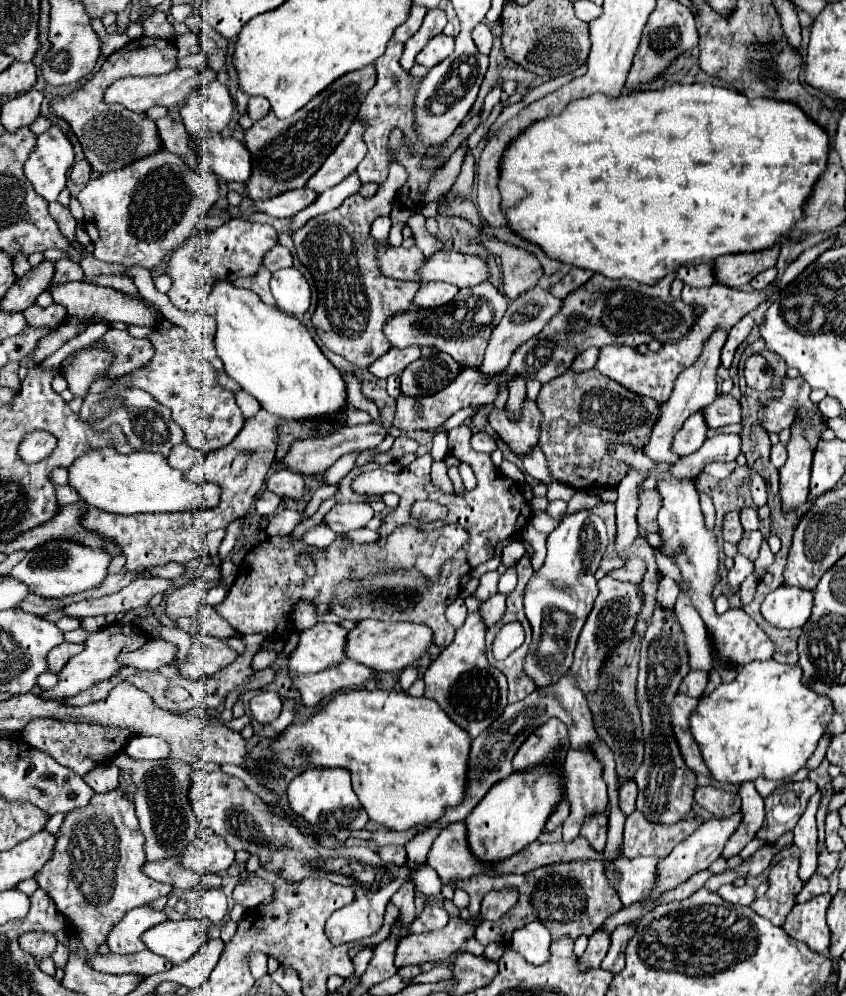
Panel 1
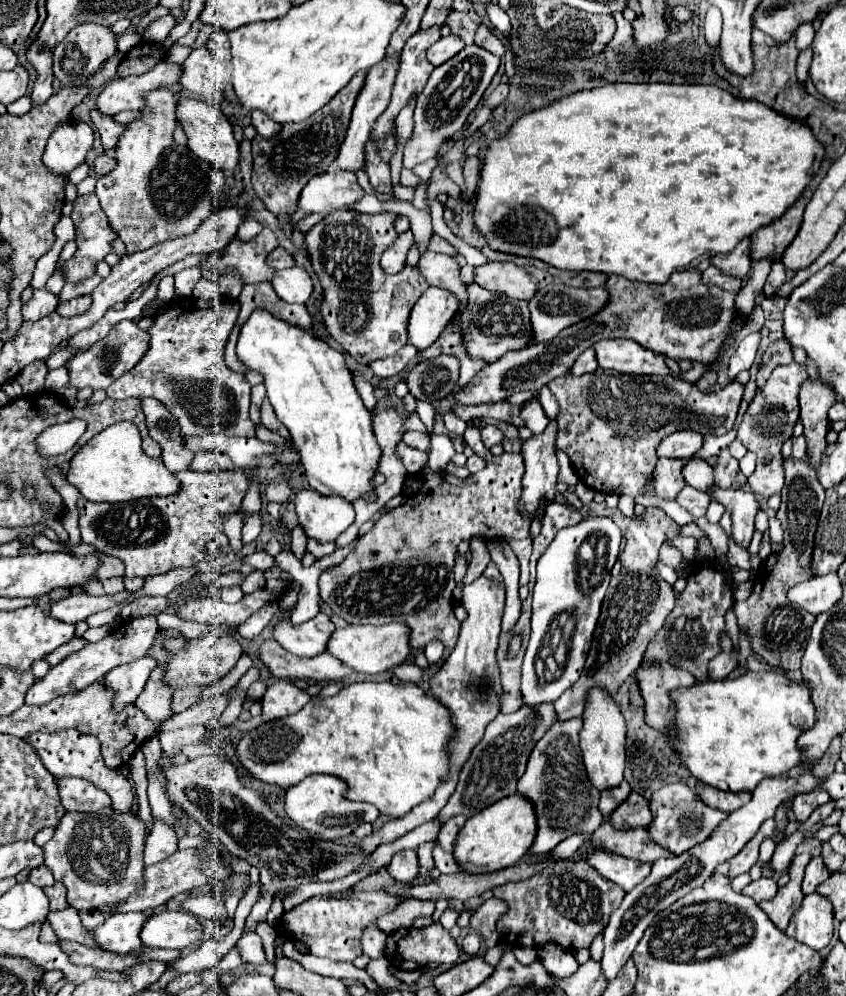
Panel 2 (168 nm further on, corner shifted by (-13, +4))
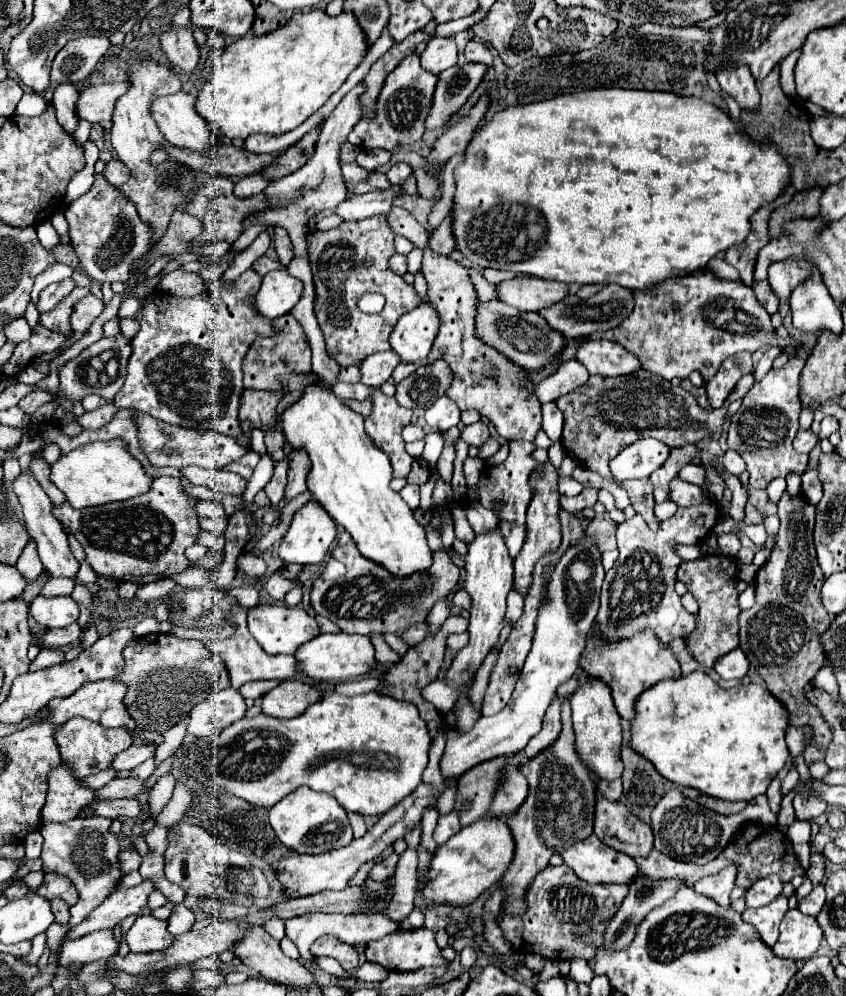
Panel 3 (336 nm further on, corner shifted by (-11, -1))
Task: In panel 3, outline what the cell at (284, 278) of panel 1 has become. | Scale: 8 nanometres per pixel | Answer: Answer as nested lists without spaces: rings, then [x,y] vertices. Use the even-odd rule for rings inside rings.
[[[286,267],[262,277],[262,287],[256,293],[256,309],[260,315],[276,319],[298,303],[302,295],[302,281],[292,277]]]

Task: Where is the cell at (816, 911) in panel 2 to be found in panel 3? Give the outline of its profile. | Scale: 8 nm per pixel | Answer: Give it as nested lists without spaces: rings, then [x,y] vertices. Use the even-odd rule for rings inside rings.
[[[790,909],[780,923],[780,939],[772,947],[778,957],[792,961],[808,961],[822,941],[822,929],[814,917]]]

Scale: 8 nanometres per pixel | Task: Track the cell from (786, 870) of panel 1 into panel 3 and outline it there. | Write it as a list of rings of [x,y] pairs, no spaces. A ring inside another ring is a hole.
[[[780,895],[768,907],[746,909],[742,913],[742,919],[758,931],[760,939],[768,947],[774,947],[774,943],[778,941],[778,925],[780,925],[786,911],[788,911],[788,899],[784,895]]]

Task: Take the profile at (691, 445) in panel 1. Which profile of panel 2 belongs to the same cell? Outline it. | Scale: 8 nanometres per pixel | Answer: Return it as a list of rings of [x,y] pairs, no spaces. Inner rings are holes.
[[[678,430],[666,436],[658,446],[658,456],[666,458],[692,458],[702,448],[702,434],[690,430]]]

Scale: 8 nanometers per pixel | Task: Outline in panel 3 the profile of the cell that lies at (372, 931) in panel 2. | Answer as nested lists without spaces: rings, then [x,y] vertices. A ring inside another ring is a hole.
[[[308,913],[302,917],[292,917],[286,921],[286,937],[292,939],[300,951],[300,957],[308,962],[313,961],[310,953],[310,945],[320,939],[322,935],[334,935],[344,943],[356,945],[356,943],[368,943],[374,939],[382,939],[388,933],[394,933],[398,925],[390,921],[382,913],[372,913],[372,915],[324,915],[324,913]]]

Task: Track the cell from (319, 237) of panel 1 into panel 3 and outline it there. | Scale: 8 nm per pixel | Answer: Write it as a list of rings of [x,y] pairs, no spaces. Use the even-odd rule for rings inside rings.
[[[386,215],[368,217],[364,221],[340,223],[330,231],[312,231],[308,235],[308,257],[314,275],[316,299],[314,313],[322,329],[326,351],[338,365],[360,365],[368,355],[388,351],[388,337],[400,315],[418,307],[414,287],[390,271],[390,257],[394,255],[394,233],[386,223]],[[376,291],[386,297],[386,307],[380,315],[360,313],[356,301],[362,293]]]

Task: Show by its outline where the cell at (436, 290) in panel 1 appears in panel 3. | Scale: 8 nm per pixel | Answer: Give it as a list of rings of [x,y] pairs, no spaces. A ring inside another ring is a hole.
[[[422,303],[408,311],[396,323],[390,337],[390,347],[402,363],[414,363],[428,357],[438,333],[440,319],[430,303]]]

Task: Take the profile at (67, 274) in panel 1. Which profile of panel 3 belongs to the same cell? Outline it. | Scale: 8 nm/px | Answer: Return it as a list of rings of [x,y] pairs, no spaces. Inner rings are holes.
[[[76,287],[64,301],[60,301],[52,311],[48,313],[42,313],[40,315],[40,323],[50,329],[50,331],[58,331],[58,333],[64,333],[64,335],[72,335],[72,325],[70,325],[70,315],[72,315],[72,309],[74,309],[74,303],[82,297],[86,297],[90,291],[88,289],[80,289]]]

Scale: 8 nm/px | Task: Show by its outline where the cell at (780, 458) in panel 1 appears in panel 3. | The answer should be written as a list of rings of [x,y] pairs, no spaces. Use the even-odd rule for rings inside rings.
[[[798,429],[798,435],[794,439],[794,449],[798,453],[810,453],[816,447],[818,441],[820,439],[818,439],[818,435],[812,429]]]

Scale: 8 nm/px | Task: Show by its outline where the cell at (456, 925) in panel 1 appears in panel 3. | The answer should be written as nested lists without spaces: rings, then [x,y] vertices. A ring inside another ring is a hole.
[[[398,929],[384,939],[370,941],[366,945],[366,961],[380,963],[388,971],[416,971],[430,965],[450,963],[442,957],[434,933],[430,929]]]

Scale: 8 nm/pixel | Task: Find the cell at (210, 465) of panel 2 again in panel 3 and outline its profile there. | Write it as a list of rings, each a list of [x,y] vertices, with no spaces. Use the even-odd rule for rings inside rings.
[[[218,471],[214,477],[216,485],[226,485],[224,493],[226,495],[242,495],[246,489],[246,479],[242,479],[236,473],[228,473],[228,471]]]

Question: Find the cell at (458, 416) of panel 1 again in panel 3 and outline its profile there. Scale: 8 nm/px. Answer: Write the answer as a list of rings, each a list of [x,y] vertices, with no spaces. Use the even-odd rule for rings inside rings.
[[[576,359],[574,361],[566,361],[556,373],[552,373],[550,377],[544,377],[544,381],[538,383],[536,397],[542,403],[556,401],[564,393],[572,393],[574,389],[584,385],[588,381],[588,377],[590,377],[588,371]]]

